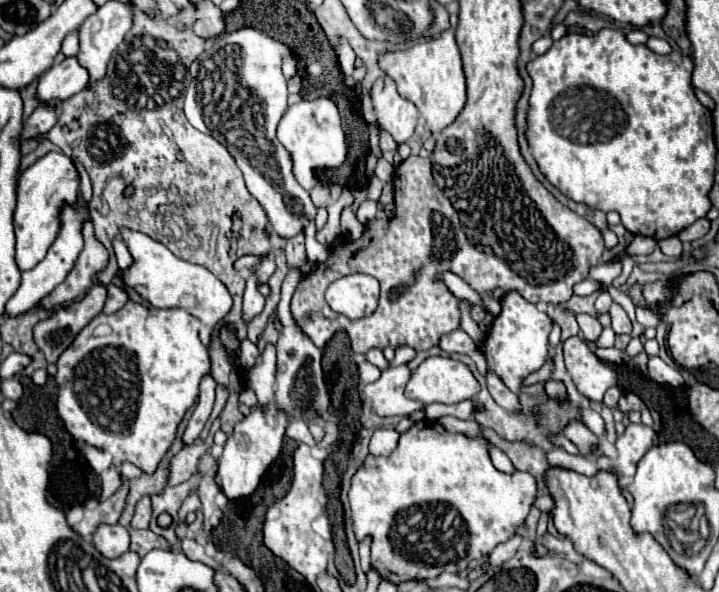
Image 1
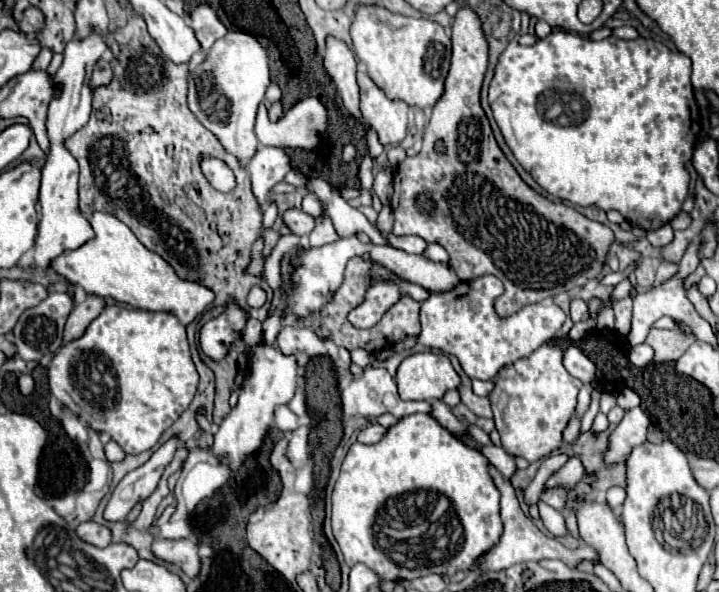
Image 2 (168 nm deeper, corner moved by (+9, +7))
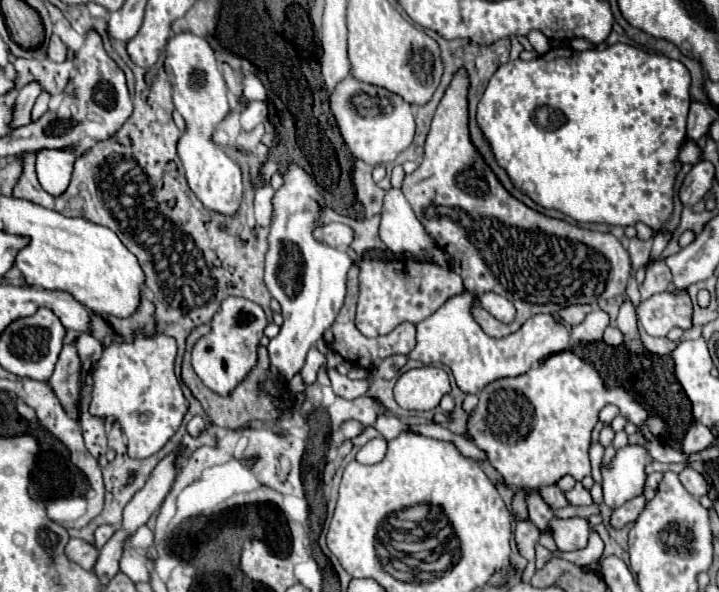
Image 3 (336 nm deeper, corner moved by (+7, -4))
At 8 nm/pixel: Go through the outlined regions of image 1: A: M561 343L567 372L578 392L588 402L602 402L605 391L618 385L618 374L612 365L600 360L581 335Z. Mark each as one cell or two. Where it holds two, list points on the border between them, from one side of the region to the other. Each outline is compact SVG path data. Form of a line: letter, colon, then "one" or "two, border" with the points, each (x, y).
A: one

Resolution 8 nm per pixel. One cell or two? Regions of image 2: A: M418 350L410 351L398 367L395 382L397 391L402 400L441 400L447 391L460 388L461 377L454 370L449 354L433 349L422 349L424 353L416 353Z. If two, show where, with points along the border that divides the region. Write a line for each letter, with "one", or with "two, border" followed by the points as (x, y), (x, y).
A: one

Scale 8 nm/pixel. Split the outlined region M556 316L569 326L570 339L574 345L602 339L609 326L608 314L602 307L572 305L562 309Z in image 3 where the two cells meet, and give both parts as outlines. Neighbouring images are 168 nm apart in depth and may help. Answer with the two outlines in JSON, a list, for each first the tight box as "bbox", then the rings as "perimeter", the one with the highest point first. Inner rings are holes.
[{"bbox":[556,305,594,327],"perimeter":[[[572,305],[562,309],[556,316],[559,320],[563,321],[565,325],[572,327],[583,322],[586,316],[588,316],[590,312],[593,312],[593,309],[594,306],[591,305]]]},{"bbox":[569,307,609,344],"perimeter":[[[594,307],[593,312],[586,316],[583,322],[569,327],[572,344],[595,342],[603,338],[606,327],[609,326],[609,317],[602,307]]]}]

